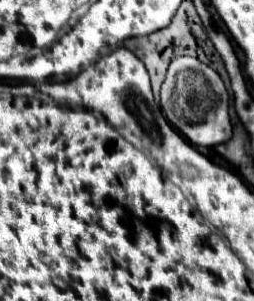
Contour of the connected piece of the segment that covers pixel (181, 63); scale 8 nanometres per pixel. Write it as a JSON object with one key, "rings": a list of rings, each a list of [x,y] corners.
{"rings":[[[177,57],[175,61],[171,61],[161,87],[161,109],[171,121],[171,125],[193,145],[213,147],[233,137],[233,125],[229,117],[229,95],[225,85],[211,67],[193,57]]]}

